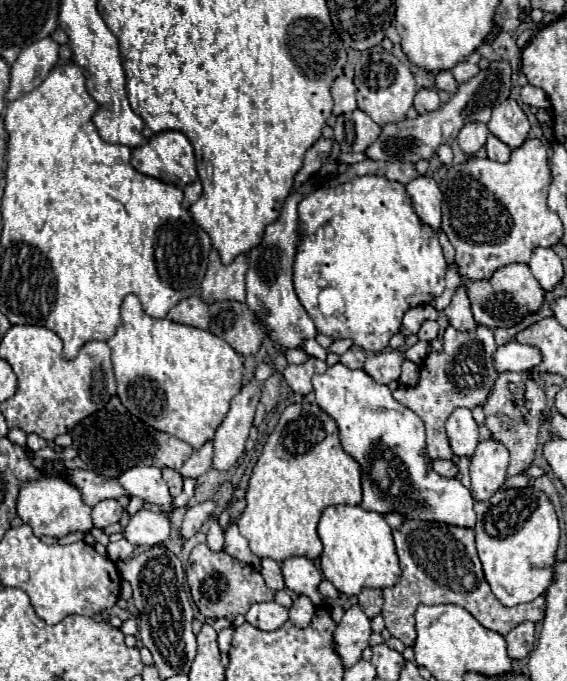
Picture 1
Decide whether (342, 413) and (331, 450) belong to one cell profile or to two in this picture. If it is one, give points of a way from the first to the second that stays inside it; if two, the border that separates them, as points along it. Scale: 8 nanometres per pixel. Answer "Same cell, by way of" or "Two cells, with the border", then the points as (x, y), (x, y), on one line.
Two cells, with the border (316, 403), (326, 414), (334, 418), (338, 425), (342, 448), (360, 464), (363, 490), (363, 498), (360, 505)

